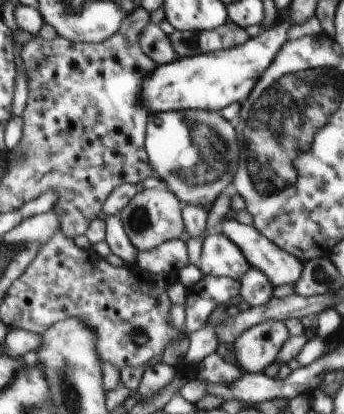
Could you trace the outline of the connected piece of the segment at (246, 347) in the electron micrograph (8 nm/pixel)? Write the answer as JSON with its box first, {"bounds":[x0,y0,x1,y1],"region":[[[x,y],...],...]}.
{"bounds":[231,320,290,374],"region":[[[266,320],[253,325],[242,332],[233,342],[231,351],[235,354],[236,364],[241,372],[257,374],[263,373],[265,368],[276,362],[283,343],[290,337],[288,328],[283,321]]]}

